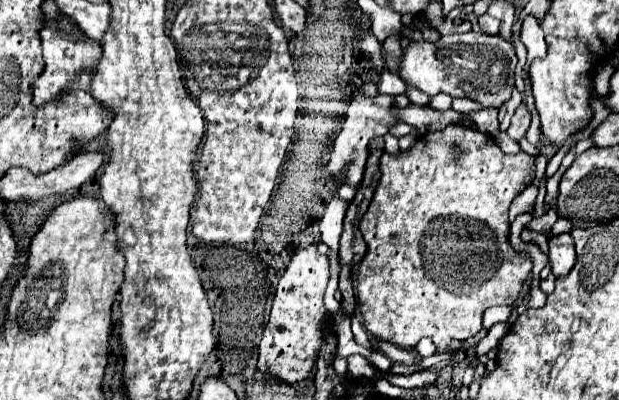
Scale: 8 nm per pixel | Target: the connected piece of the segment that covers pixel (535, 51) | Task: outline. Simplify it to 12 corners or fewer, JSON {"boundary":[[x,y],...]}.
{"boundary":[[526,16],[520,40],[528,50],[528,62],[546,56],[544,32],[534,16]]}

